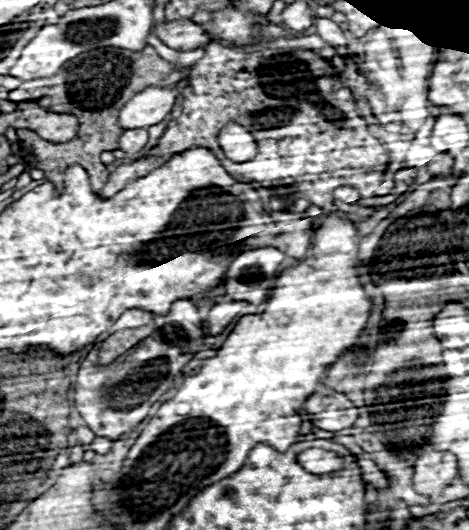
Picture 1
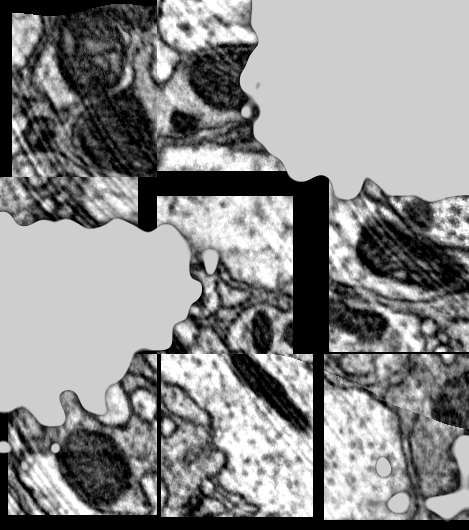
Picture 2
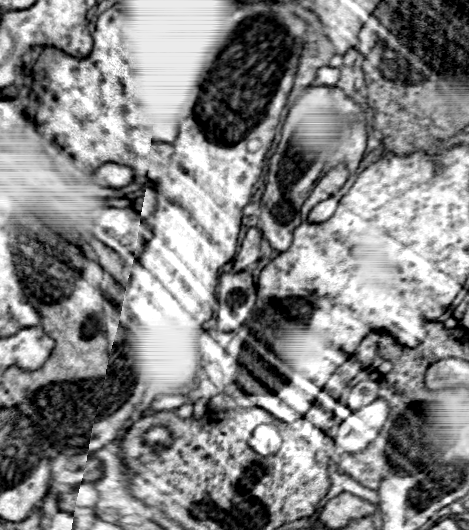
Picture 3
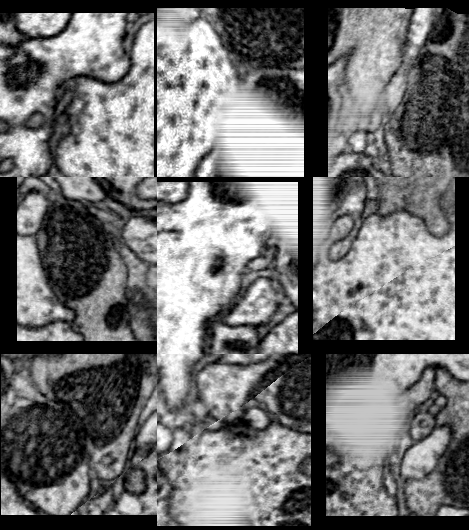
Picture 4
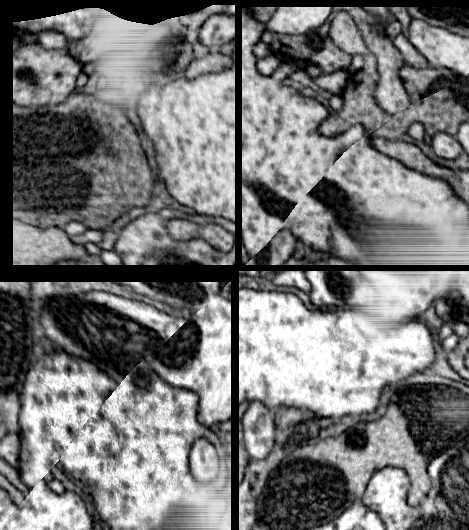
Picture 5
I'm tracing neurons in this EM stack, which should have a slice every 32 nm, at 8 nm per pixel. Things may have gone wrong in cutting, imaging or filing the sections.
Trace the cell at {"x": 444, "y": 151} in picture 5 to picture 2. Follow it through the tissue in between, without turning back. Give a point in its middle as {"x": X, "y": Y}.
{"x": 147, "y": 408}

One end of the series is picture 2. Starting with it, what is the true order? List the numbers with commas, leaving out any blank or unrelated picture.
2, 5, 1, 3, 4

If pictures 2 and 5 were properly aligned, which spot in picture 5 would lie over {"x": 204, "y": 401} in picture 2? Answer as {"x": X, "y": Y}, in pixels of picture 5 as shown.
{"x": 377, "y": 159}

